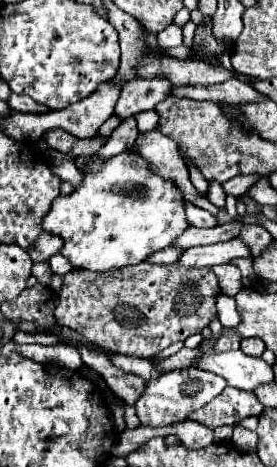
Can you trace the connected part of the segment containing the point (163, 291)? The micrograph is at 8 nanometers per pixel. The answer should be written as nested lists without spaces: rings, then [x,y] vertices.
[[[138,263],[128,269],[94,273],[72,269],[58,293],[56,321],[88,337],[100,349],[130,357],[154,357],[168,345],[200,333],[216,317],[214,297],[220,293],[216,275],[204,269]]]

